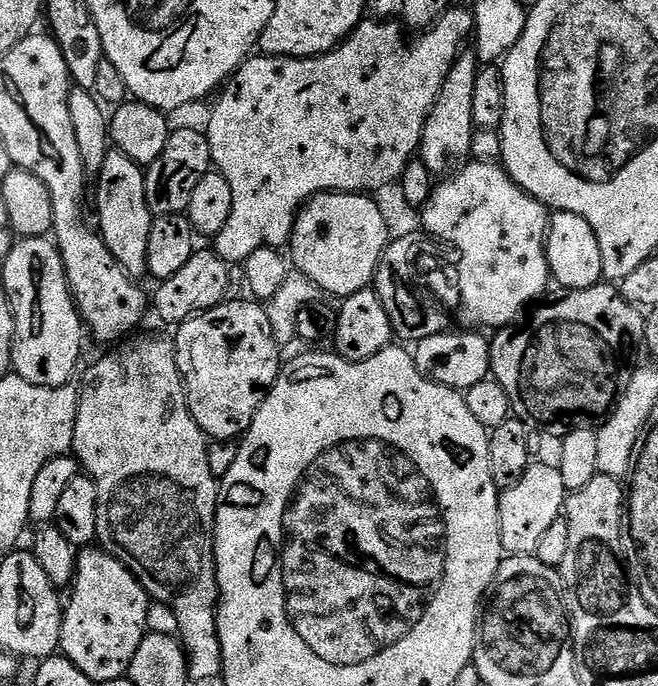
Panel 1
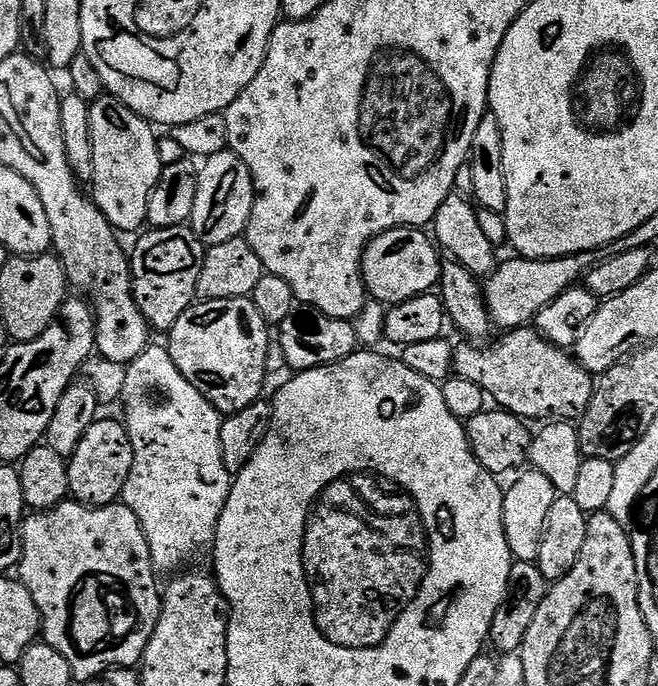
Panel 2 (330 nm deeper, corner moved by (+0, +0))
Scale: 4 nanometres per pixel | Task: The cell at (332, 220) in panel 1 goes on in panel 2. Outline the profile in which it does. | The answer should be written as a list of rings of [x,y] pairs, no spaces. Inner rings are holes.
[[[395,228],[383,232],[368,244],[363,254],[363,282],[365,291],[384,306],[401,304],[422,293],[433,291],[438,285],[442,260],[433,239],[416,228]]]

